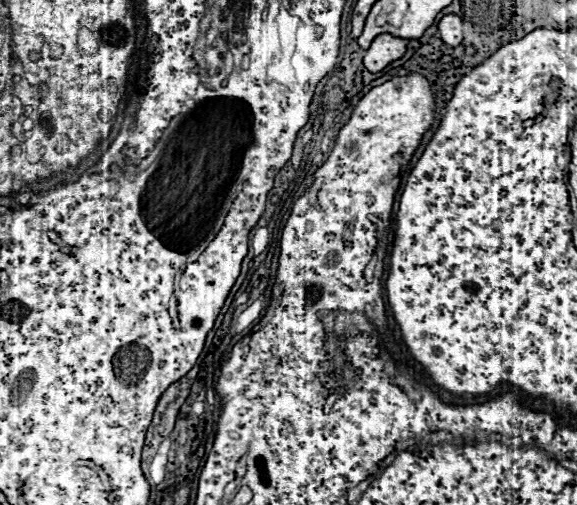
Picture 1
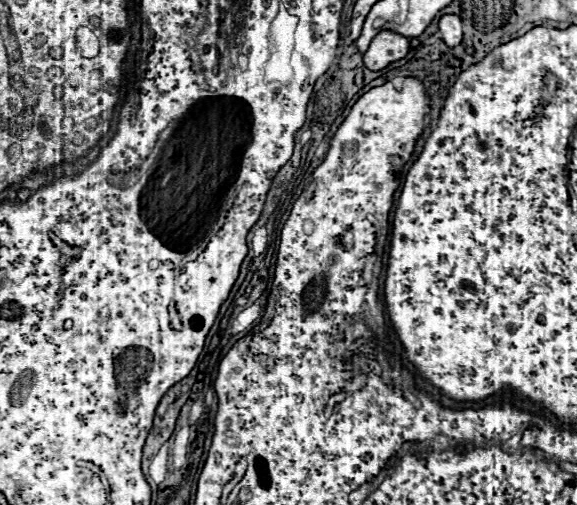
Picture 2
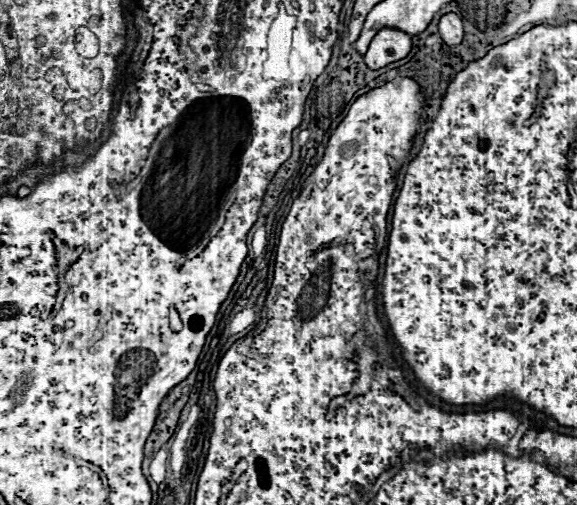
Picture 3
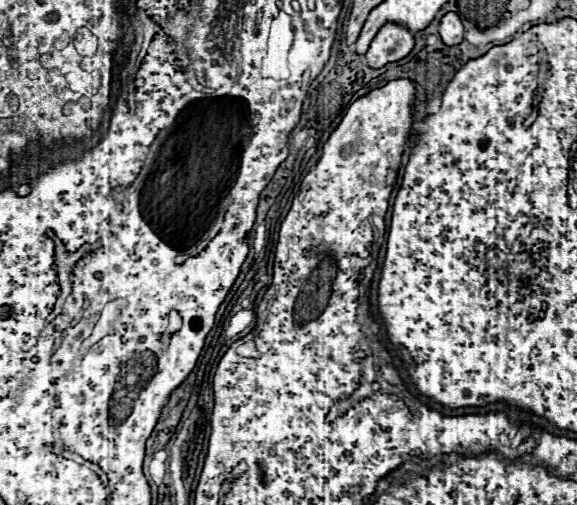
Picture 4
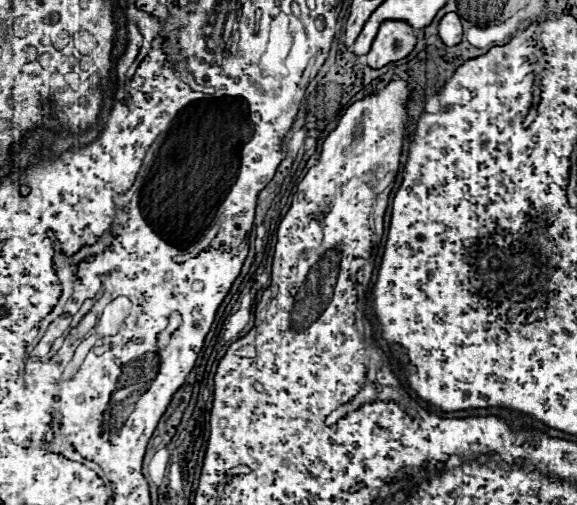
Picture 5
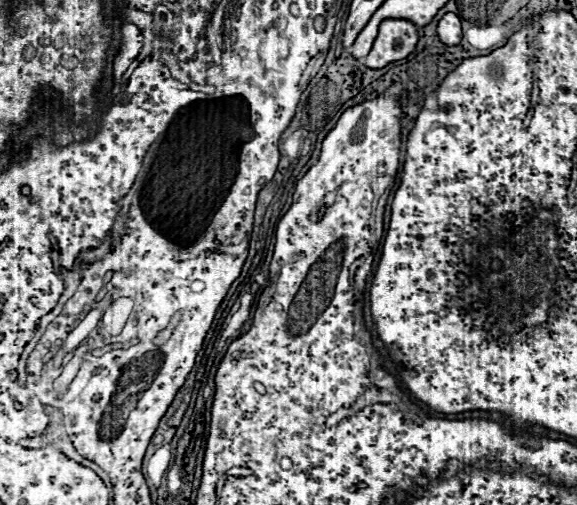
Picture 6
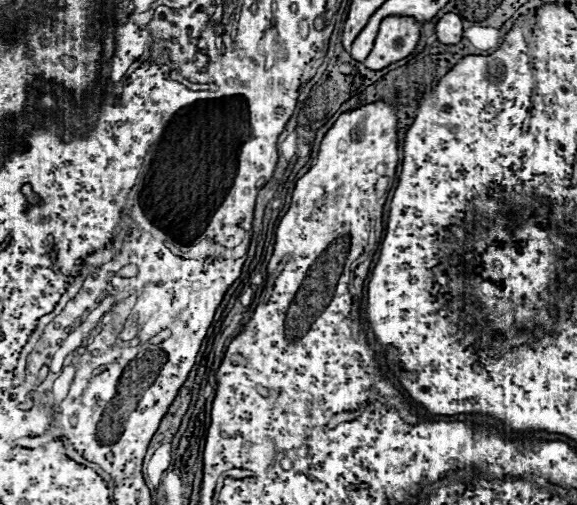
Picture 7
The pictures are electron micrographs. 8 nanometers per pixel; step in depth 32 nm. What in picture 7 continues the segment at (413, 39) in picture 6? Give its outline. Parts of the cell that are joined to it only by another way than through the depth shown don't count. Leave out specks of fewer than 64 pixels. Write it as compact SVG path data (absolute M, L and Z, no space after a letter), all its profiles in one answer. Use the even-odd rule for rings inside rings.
M388 16L380 24L374 48L364 60L364 66L370 70L382 70L392 62L398 62L410 56L420 38L420 24L404 16Z

